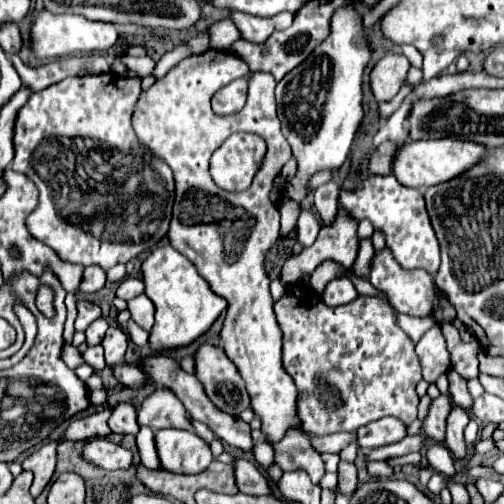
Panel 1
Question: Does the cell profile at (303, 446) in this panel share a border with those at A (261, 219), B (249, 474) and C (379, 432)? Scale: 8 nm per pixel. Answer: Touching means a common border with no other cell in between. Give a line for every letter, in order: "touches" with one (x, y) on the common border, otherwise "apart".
A: touches (286, 434)
B: apart
C: apart

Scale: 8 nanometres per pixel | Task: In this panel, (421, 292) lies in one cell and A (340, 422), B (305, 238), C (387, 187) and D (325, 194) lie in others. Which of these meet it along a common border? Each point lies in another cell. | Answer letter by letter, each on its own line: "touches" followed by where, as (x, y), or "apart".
A: touches (389, 303)
B: apart
C: touches (407, 269)
D: apart

